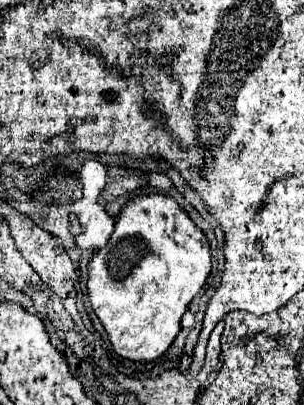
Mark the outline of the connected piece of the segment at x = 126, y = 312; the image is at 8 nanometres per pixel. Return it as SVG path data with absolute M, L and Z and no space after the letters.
M151 194L129 200L117 218L109 242L89 262L89 302L101 320L109 342L119 358L131 362L153 362L161 358L173 344L181 330L181 316L187 312L191 300L205 286L211 272L211 250L205 234L179 208L171 196Z

